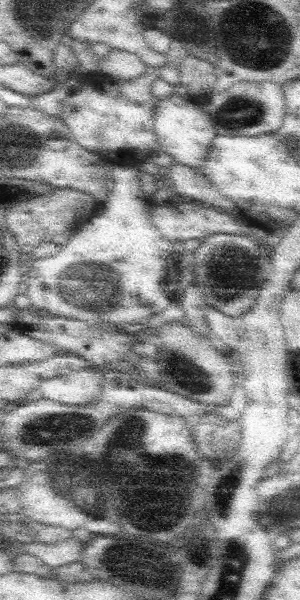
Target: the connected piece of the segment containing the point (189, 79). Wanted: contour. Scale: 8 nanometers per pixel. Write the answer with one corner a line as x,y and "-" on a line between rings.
191,53
179,67
182,83
189,95
208,97
217,83
217,68
207,60
201,60

